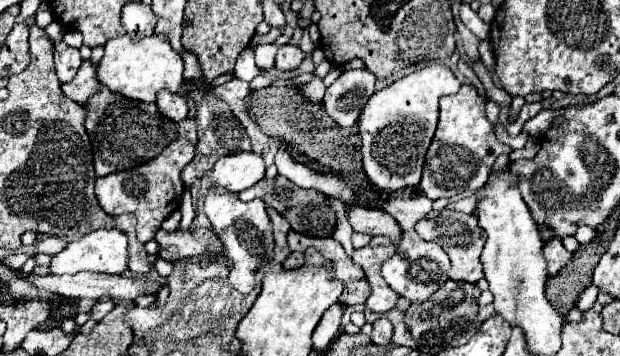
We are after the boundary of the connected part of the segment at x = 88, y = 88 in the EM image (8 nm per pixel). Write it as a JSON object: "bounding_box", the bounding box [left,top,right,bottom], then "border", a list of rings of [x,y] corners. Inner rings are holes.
{"bounding_box":[63,61,101,103],"border":[[[83,61],[77,77],[63,85],[63,93],[77,103],[87,103],[95,93],[99,93],[101,83],[95,77],[95,69],[91,61]]]}

